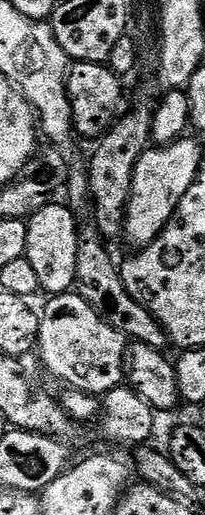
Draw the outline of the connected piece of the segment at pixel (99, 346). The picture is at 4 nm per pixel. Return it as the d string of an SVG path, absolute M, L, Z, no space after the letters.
M76 293L52 295L40 307L40 333L36 355L42 358L46 371L55 375L67 388L104 397L113 387L123 386L128 340L108 321L104 321Z

